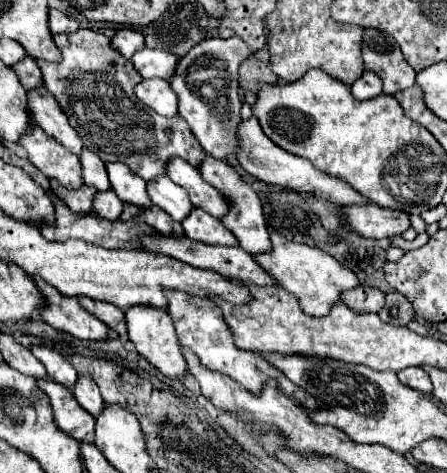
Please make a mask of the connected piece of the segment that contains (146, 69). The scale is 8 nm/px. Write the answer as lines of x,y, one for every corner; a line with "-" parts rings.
139,49
131,61
135,63
135,69
145,77
145,79
151,79
151,77
161,77
161,79
167,79
171,77
171,73
175,71
175,65
177,65
177,57
167,53
167,51
161,51
161,49

